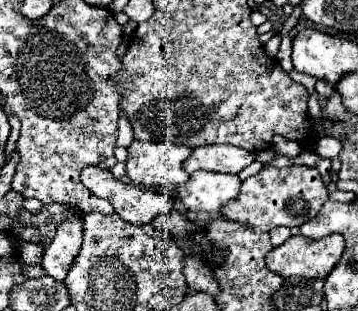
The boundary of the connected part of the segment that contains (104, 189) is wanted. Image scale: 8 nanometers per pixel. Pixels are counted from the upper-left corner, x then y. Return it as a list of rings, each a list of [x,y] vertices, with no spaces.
[[[98,165],[84,167],[82,173],[80,173],[80,177],[82,177],[82,183],[84,183],[96,197],[102,197],[102,199],[110,201],[110,203],[114,205],[116,213],[118,213],[124,221],[134,223],[134,225],[146,225],[146,223],[150,223],[156,215],[166,213],[166,211],[172,209],[172,205],[174,205],[174,201],[172,201],[170,197],[166,197],[166,195],[162,195],[162,193],[156,193],[156,191],[150,191],[150,189],[140,189],[140,187],[136,187],[136,185],[132,185],[132,183],[124,183],[122,179],[116,179],[110,171],[100,169]]]

